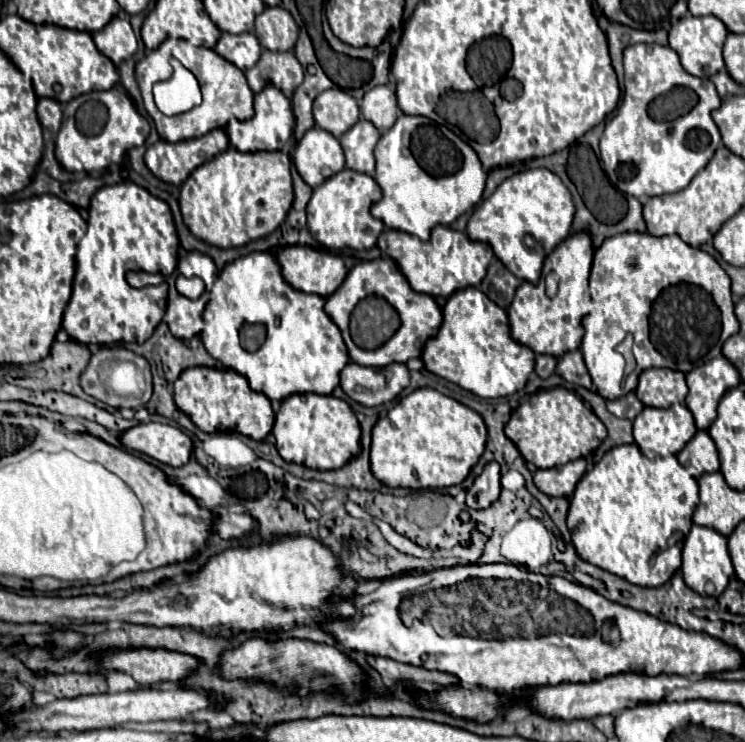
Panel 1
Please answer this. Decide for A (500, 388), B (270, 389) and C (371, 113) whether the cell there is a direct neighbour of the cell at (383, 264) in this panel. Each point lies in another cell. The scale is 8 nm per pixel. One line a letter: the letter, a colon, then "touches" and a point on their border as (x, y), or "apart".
A: touches (436, 332)
B: touches (334, 322)
C: apart

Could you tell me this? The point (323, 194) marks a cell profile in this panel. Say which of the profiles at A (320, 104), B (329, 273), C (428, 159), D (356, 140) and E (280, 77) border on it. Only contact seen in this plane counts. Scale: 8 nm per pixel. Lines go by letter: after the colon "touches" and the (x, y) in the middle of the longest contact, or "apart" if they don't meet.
A: apart
B: touches (331, 250)
C: touches (377, 201)
D: touches (360, 171)
E: apart

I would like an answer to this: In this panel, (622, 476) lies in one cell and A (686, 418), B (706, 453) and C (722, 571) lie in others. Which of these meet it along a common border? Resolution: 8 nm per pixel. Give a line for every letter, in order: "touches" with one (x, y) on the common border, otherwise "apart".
A: touches (649, 456)
B: touches (685, 468)
C: touches (682, 547)

